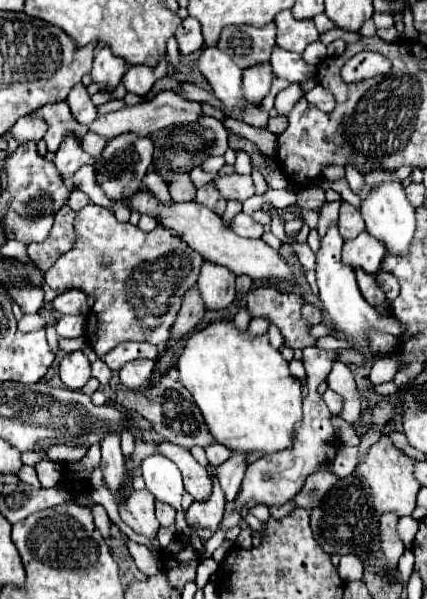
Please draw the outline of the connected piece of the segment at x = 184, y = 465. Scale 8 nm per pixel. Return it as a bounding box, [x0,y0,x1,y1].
[158,442,212,502]

